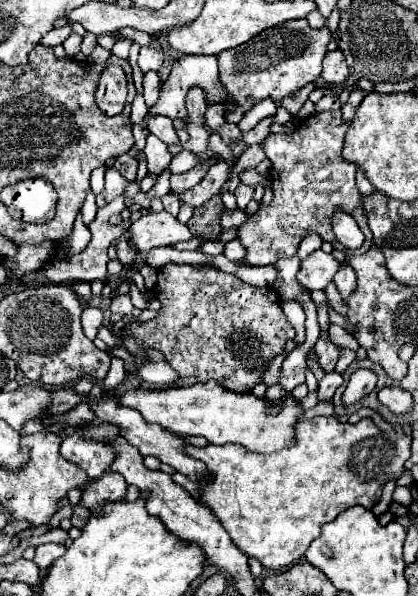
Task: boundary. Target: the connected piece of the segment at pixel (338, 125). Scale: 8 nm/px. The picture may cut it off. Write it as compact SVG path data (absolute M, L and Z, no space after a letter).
M327 110L327 112L317 112L305 120L301 120L293 132L285 132L285 134L271 134L263 146L265 146L265 154L267 158L273 162L271 168L271 190L273 190L273 200L271 204L263 204L261 208L245 222L245 226L241 226L237 230L237 240L243 244L245 248L245 258L243 262L249 266L267 266L269 262L273 262L277 258L277 254L281 256L293 256L297 252L297 244L301 242L301 238L305 236L307 230L315 230L323 240L331 242L333 248L343 251L345 248L337 242L335 234L333 234L333 226L331 226L331 218L335 212L347 212L351 214L359 228L365 234L365 242L361 248L348 252L346 255L361 255L367 252L373 244L373 236L371 230L367 226L367 218L365 218L365 210L361 206L361 192L355 184L355 174L357 174L357 166L349 164L343 160L341 150L343 150L343 142L345 142L345 132L349 128L349 122L345 122L341 118L341 110Z

